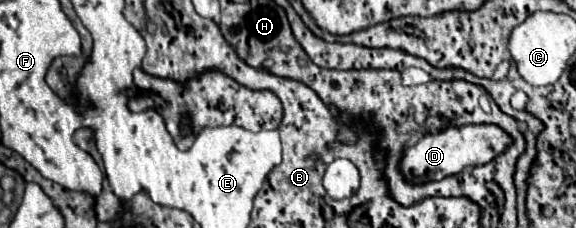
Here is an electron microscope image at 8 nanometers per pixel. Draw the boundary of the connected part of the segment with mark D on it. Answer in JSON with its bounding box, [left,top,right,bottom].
[399,125,511,183]

